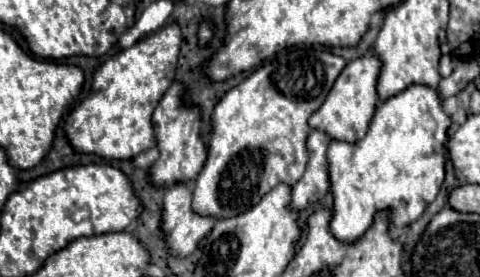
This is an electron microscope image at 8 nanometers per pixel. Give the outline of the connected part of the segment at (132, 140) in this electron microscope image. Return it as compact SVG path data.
M171 22L101 64L95 72L91 94L69 114L65 122L71 146L79 152L97 154L109 160L133 158L139 152L153 148L157 138L151 114L175 78L179 48L181 28Z

